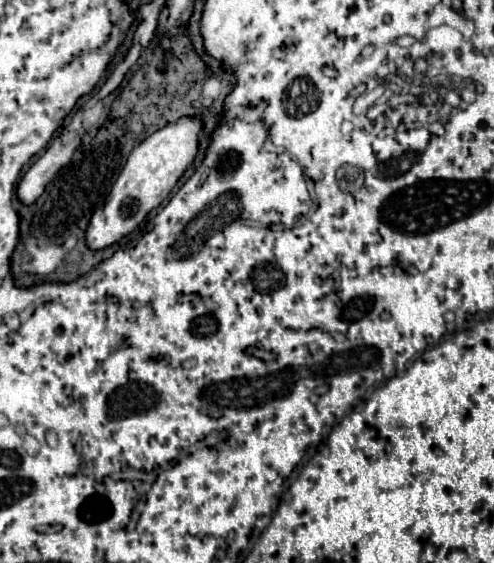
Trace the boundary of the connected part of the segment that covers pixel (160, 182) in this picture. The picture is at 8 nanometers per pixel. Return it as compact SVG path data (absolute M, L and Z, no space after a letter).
M184 117L146 137L138 147L134 147L116 183L112 185L104 207L98 209L86 225L86 247L90 251L100 251L118 243L122 237L132 233L154 207L158 207L168 197L180 175L186 171L186 167L194 161L198 153L200 131L200 119Z

